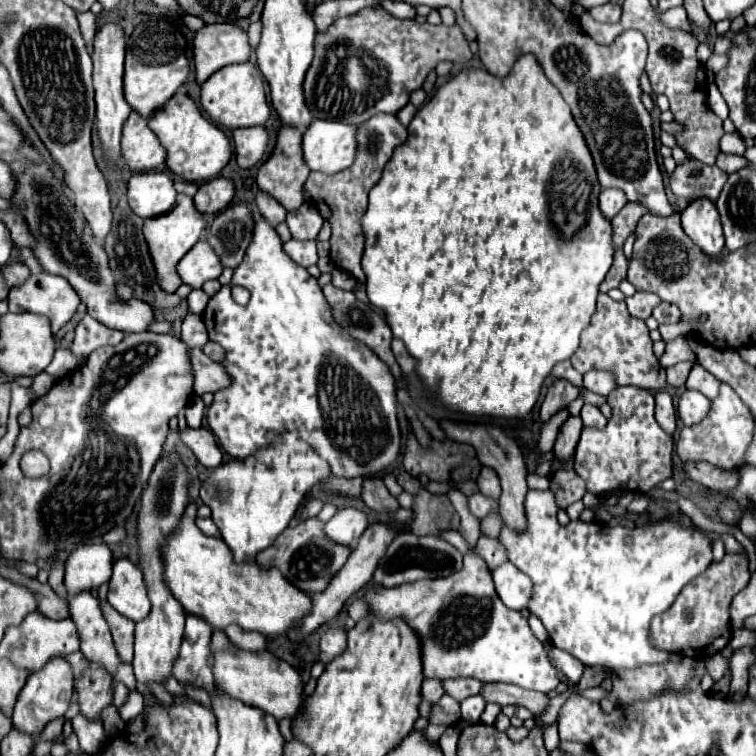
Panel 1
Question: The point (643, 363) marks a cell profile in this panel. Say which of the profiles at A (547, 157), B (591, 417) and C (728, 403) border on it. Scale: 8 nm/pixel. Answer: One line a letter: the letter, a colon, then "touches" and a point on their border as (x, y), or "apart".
A: touches (586, 326)
B: apart
C: apart

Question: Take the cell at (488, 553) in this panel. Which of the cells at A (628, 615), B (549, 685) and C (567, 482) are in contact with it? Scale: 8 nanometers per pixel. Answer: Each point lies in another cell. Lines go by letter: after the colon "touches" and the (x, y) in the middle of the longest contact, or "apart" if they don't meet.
A: touches (504, 547)
B: touches (483, 560)
C: apart

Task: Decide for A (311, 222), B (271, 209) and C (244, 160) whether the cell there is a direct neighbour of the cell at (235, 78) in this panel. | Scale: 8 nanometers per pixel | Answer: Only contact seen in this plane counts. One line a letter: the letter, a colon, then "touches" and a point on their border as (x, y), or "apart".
A: apart
B: apart
C: touches (248, 126)

